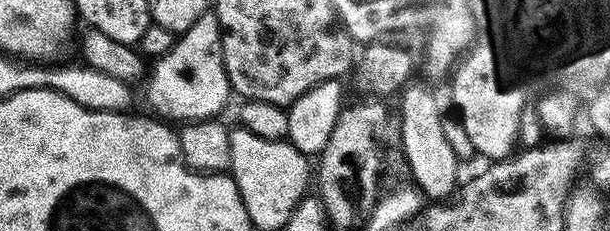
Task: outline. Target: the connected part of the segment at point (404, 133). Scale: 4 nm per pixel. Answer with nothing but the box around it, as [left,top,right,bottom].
[399,81,461,201]

